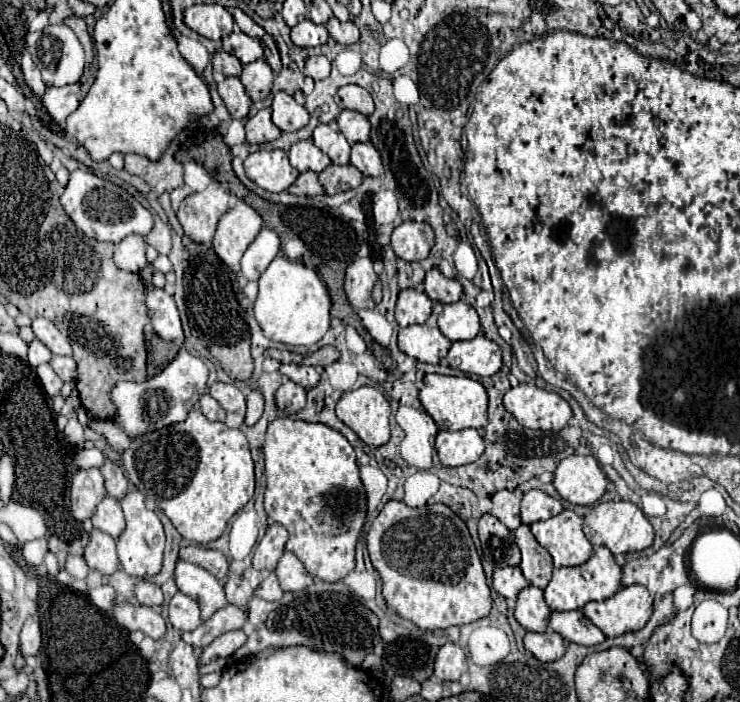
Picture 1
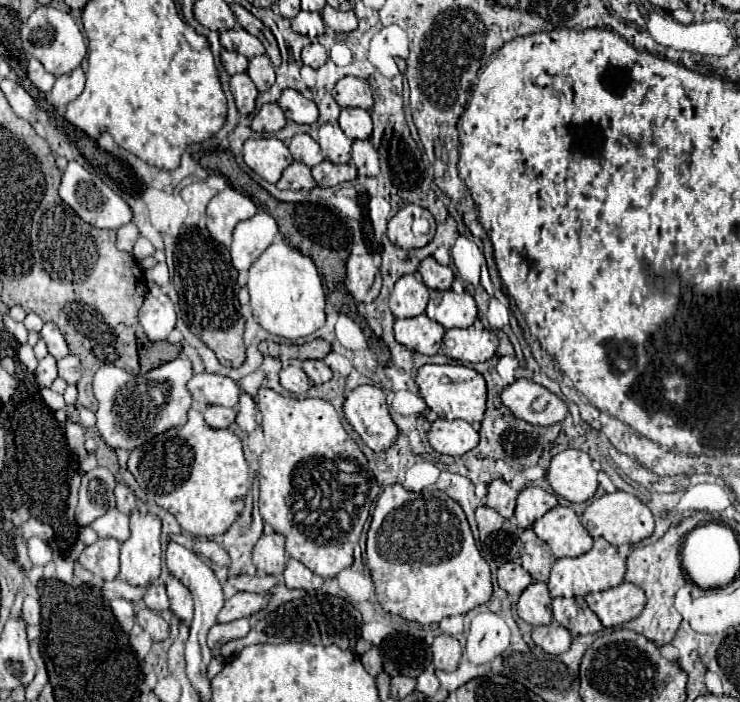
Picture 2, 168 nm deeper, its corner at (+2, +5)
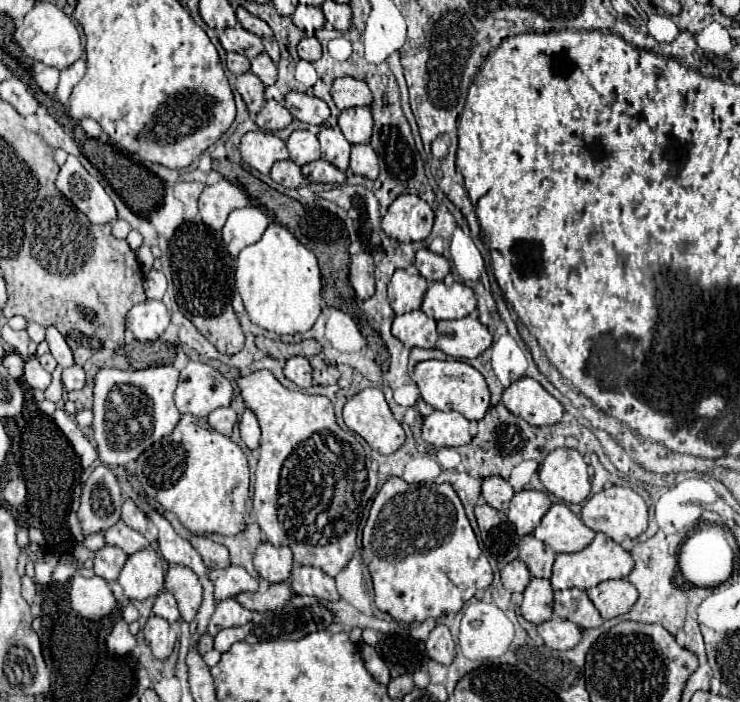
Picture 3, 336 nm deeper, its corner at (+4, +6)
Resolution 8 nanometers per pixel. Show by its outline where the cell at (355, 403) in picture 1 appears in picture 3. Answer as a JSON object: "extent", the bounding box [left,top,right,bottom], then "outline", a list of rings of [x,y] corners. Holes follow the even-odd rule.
{"extent":[343,388,405,454],"outline":[[[365,388],[347,400],[343,408],[347,428],[365,438],[379,454],[393,454],[405,442],[401,424],[393,418],[379,388]]]}

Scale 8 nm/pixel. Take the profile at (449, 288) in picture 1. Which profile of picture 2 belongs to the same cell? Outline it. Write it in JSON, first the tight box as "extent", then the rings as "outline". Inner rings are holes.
{"extent":[417,257,455,291],"outline":[[[433,257],[423,259],[417,271],[421,273],[423,283],[425,283],[429,289],[437,289],[437,291],[449,291],[451,285],[453,285],[453,279],[455,279],[451,267],[439,265]]]}

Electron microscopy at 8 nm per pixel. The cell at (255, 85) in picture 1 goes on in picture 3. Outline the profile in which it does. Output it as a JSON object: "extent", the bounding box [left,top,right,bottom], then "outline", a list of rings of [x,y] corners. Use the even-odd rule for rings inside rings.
{"extent":[251,52,277,86],"outline":[[[261,52],[257,58],[251,60],[251,72],[255,76],[259,76],[261,82],[265,82],[265,86],[275,84],[275,80],[277,80],[277,66],[273,64],[273,60],[269,58],[267,52]]]}

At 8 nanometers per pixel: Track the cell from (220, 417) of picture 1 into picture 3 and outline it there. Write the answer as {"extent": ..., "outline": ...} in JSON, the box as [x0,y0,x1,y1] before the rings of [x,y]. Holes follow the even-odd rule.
{"extent":[207,408,237,436],"outline":[[[217,408],[217,410],[213,410],[209,416],[207,416],[207,422],[209,422],[209,426],[213,428],[213,430],[217,430],[217,432],[221,432],[221,434],[225,434],[225,436],[231,436],[231,430],[233,430],[233,426],[235,426],[235,422],[237,422],[237,414],[235,414],[235,410],[233,408]]]}

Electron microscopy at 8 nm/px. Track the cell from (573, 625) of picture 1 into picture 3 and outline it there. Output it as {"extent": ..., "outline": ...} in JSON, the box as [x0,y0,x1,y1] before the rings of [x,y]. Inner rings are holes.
{"extent":[555,588,603,630],"outline":[[[569,588],[569,590],[557,590],[555,592],[555,614],[563,620],[571,620],[583,630],[587,628],[597,628],[603,624],[603,618],[599,610],[593,606],[589,600],[587,592],[579,588]]]}

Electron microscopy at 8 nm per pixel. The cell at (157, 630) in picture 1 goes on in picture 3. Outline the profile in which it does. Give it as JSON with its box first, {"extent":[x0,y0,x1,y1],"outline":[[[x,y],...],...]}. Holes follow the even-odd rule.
{"extent":[143,616,177,660],"outline":[[[149,616],[143,632],[145,632],[145,640],[147,640],[147,644],[157,660],[165,660],[171,656],[177,634],[169,626],[167,620],[163,620],[159,616]]]}

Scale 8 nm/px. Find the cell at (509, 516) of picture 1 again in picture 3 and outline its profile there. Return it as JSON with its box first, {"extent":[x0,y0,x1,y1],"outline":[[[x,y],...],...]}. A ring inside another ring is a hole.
{"extent":[481,476,513,512],"outline":[[[489,476],[485,478],[481,485],[481,497],[484,502],[501,510],[507,512],[509,510],[509,502],[513,498],[513,488],[509,486],[509,482],[501,476]]]}

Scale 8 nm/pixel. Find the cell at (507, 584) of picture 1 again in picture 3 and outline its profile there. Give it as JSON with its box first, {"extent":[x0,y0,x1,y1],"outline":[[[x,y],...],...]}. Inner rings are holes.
{"extent":[501,560,531,592],"outline":[[[513,560],[501,570],[501,582],[511,592],[523,592],[531,582],[531,574],[521,560]]]}

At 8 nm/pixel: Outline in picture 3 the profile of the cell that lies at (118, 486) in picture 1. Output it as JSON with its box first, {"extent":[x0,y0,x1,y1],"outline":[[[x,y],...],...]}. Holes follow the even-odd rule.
{"extent":[121,498,147,532],"outline":[[[127,498],[127,500],[123,502],[121,520],[123,520],[129,528],[133,528],[133,530],[137,530],[137,532],[145,532],[145,530],[147,530],[147,516],[145,516],[143,510],[137,508],[137,504],[135,504],[131,498]]]}

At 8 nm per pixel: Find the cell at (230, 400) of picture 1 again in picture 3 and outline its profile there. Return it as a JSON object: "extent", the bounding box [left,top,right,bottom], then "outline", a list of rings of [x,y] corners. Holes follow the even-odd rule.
{"extent":[175,360,233,418],"outline":[[[189,360],[179,374],[175,390],[175,406],[181,414],[193,414],[195,418],[209,416],[215,408],[229,406],[233,398],[231,380],[219,374],[205,362]]]}

